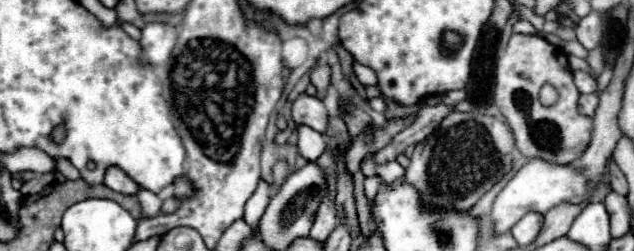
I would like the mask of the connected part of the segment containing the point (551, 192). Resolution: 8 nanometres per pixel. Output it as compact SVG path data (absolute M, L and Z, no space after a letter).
M531 159L517 171L517 175L495 197L493 207L491 207L493 233L501 235L505 231L511 231L511 227L529 211L537 211L537 213L545 215L551 207L555 207L563 201L573 201L573 203L579 203L583 199L603 201L607 193L611 193L611 187L605 183L599 183L597 189L589 195L587 193L587 177L581 175L579 171L575 171L571 165L555 165L555 163L547 163L543 159Z

